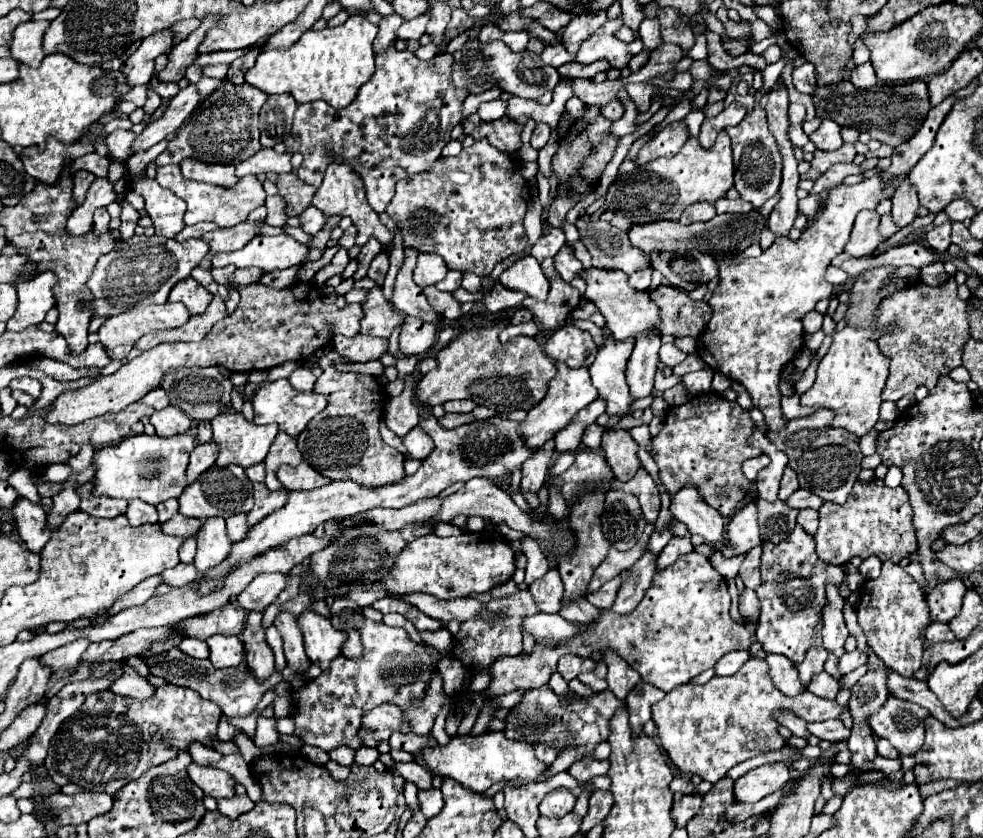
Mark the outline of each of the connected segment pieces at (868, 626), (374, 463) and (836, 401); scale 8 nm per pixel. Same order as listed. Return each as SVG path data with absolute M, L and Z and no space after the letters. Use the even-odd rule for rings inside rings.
M884 562L882 574L876 580L864 582L864 588L860 588L858 624L862 626L870 648L874 648L874 654L902 676L912 676L920 668L924 652L922 630L928 626L928 622L930 610L922 596L922 588L910 574L904 572L900 564Z
M326 348L324 356L320 360L320 368L324 370L322 376L316 380L314 384L314 392L322 394L328 400L328 406L310 420L310 424L304 428L304 432L298 436L298 448L304 456L304 460L318 470L322 476L328 476L332 480L354 480L356 484L362 484L364 488L380 488L380 484L394 484L394 480L402 480L402 476L406 476L404 472L404 458L402 454L384 444L384 440L380 438L380 418L382 418L382 410L384 404L388 402L388 394L384 390L384 386L374 378L374 376L366 376L366 374L342 374L334 368L336 362L344 362L340 360L340 356L336 354L334 348Z
M850 328L834 334L834 342L828 354L820 360L816 382L810 390L800 396L802 406L822 406L834 412L832 428L844 428L854 432L858 438L868 434L878 422L880 394L888 378L888 358L882 356L878 344L870 340L870 330Z

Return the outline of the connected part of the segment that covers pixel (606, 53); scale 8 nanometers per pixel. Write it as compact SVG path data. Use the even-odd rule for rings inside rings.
M622 18L608 20L604 26L600 26L594 36L590 36L578 50L576 60L580 64L592 64L600 58L606 58L614 68L624 68L630 62L628 44L620 42L614 34L622 26Z

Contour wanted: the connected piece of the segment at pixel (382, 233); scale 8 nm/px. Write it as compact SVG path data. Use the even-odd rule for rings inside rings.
M330 164L326 174L324 174L324 182L318 188L318 192L314 194L312 204L328 218L328 216L348 216L352 218L352 224L358 228L356 234L356 244L362 248L370 238L376 238L382 244L382 252L388 254L388 246L392 244L392 234L390 230L380 222L378 214L370 208L366 196L364 196L364 188L362 188L362 180L346 166L346 164Z

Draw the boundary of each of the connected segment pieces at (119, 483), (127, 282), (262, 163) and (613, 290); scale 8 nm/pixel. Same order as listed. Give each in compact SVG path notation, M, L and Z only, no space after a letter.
M178 434L170 438L160 436L128 436L118 444L110 444L98 448L94 452L96 474L92 478L94 496L108 498L124 498L134 500L140 498L148 504L160 504L168 498L178 498L186 484L186 466L188 454L196 446L196 440L190 434Z
M134 234L130 240L120 240L114 252L98 258L98 264L88 280L88 288L94 296L94 316L116 316L118 312L126 312L130 308L164 304L168 300L170 290L176 282L190 276L192 268L208 252L208 246L202 240L162 240L160 236L138 236Z
M262 148L258 150L254 156L250 156L248 160L244 160L242 164L236 164L236 176L242 178L246 174L266 174L266 172L276 172L276 174L284 174L290 172L290 152L284 154L276 154L272 148Z
M582 268L578 272L582 280L586 280L586 292L582 298L592 302L602 316L606 318L606 328L612 332L616 340L626 340L630 336L638 336L642 330L658 328L660 326L660 316L658 316L658 306L650 300L650 296L642 290L636 290L628 284L628 276L618 270L604 270L604 268Z

